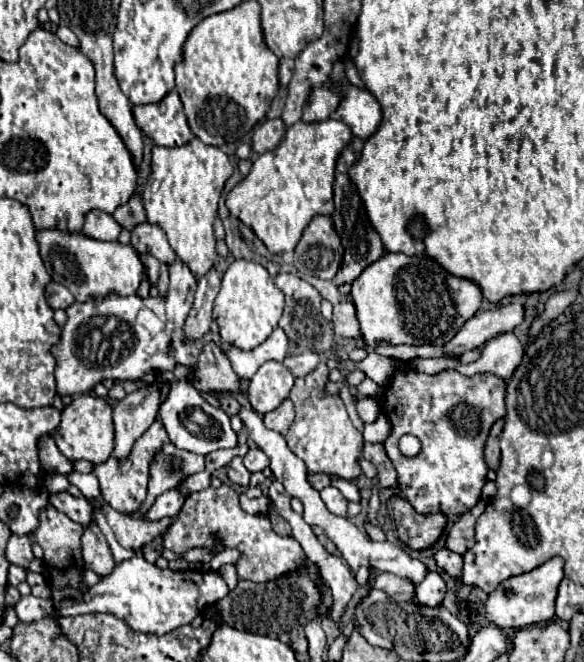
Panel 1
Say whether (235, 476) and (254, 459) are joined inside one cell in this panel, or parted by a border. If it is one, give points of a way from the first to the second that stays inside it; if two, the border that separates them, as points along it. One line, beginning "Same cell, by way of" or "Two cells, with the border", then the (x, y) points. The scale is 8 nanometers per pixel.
Two cells, with the border (242, 458), (243, 462), (245, 463), (245, 468), (247, 468), (247, 470), (249, 470), (249, 472), (252, 473)

